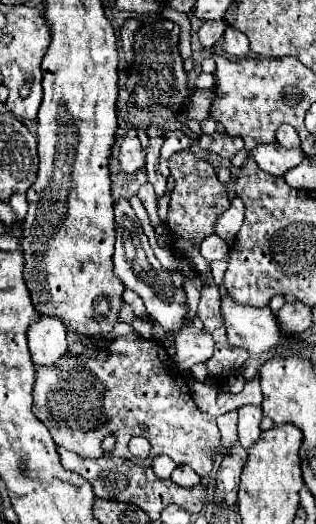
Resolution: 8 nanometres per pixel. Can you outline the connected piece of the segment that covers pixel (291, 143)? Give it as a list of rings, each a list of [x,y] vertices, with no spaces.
[[[280,125],[276,131],[276,141],[286,147],[286,149],[300,149],[300,139],[294,127],[290,125]]]

